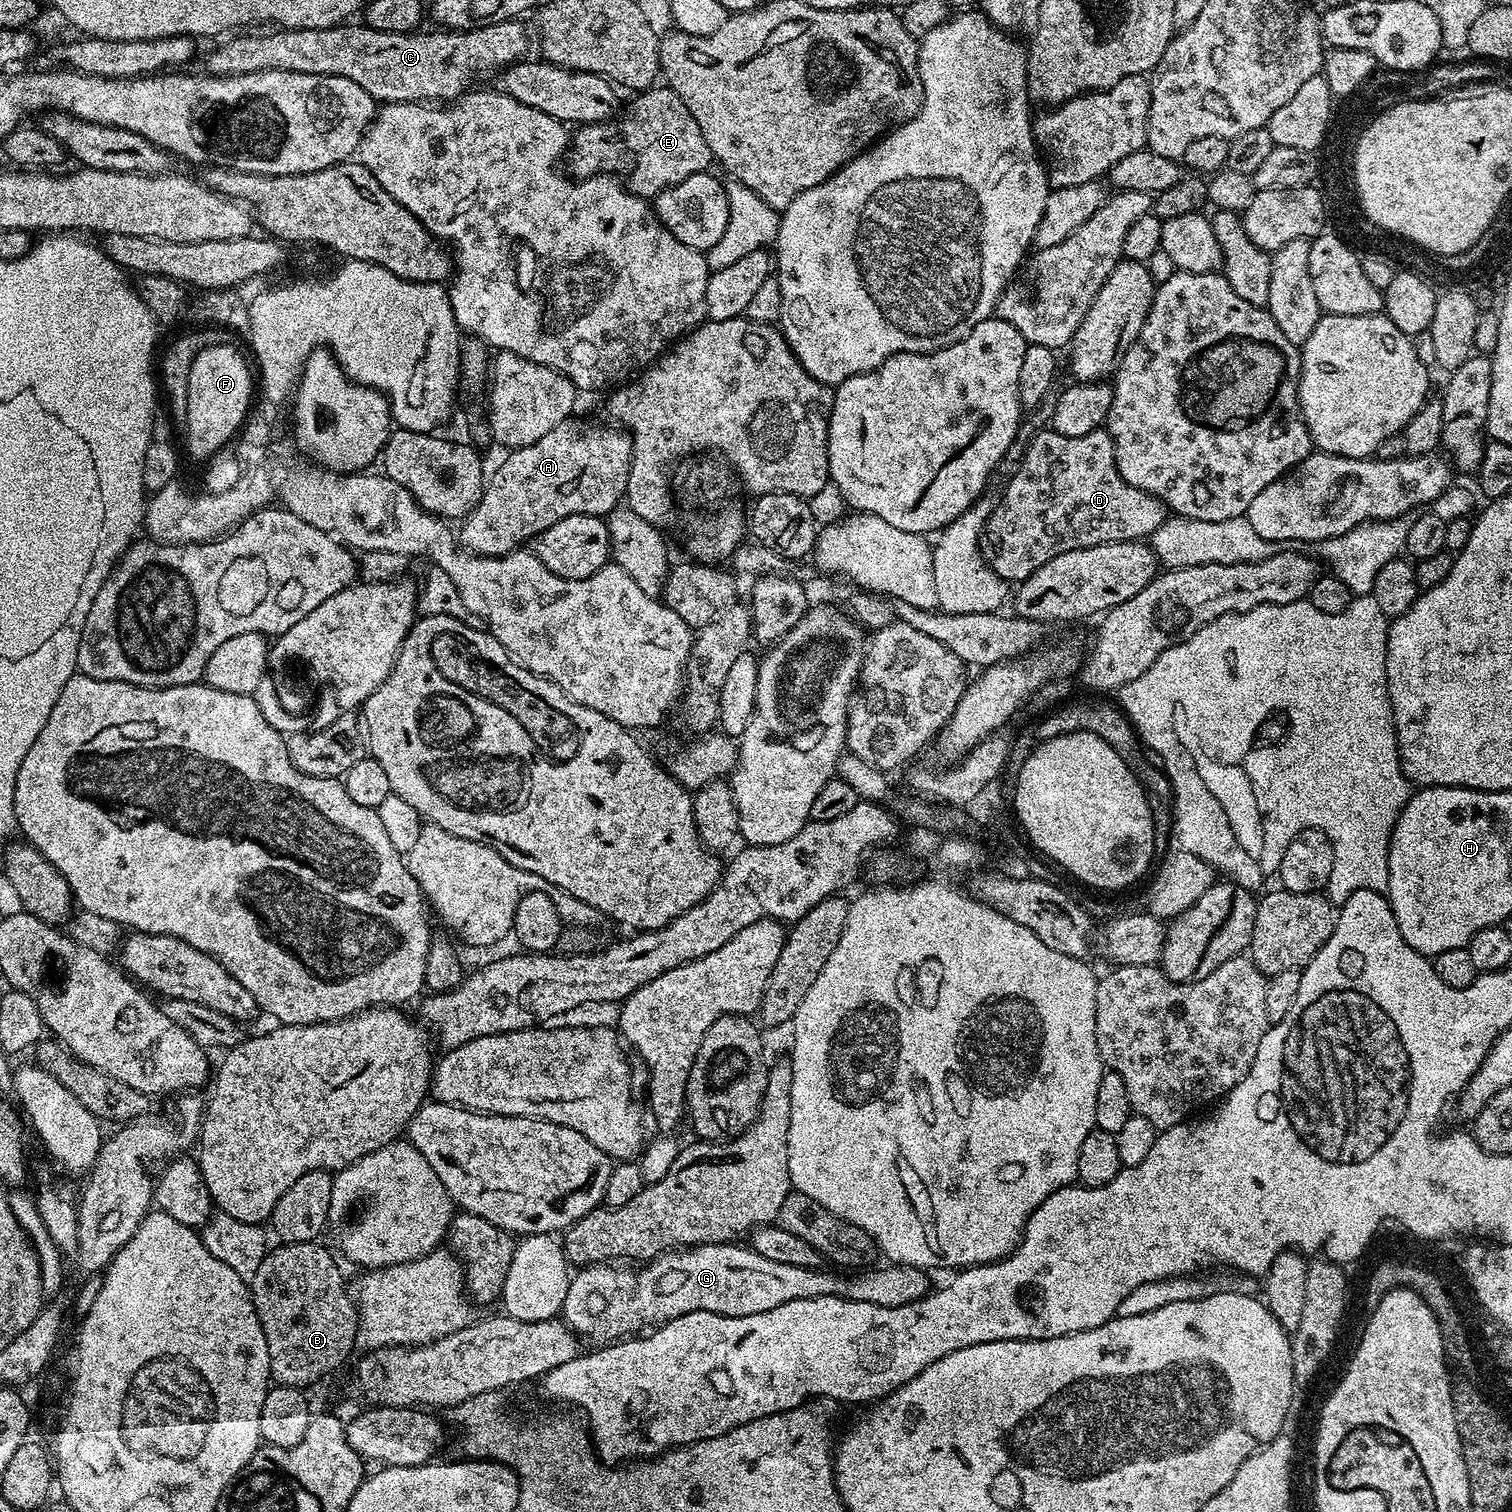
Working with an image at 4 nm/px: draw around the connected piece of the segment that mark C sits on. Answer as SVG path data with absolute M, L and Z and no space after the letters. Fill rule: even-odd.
M516 18L499 19L499 20L493 20L491 22L484 22L481 23L479 26L473 26L463 30L436 30L440 32L422 32L423 30L415 30L415 31L404 32L404 33L392 33L390 30L372 29L368 27L364 22L358 22L358 24L352 24L353 22L341 22L339 24L333 24L332 27L330 28L280 28L279 30L272 30L276 32L252 32L256 30L248 30L245 31L248 32L245 34L245 36L236 36L233 38L233 40L228 40L225 42L225 44L220 44L217 46L217 48L214 49L213 52L210 53L208 56L207 71L217 76L237 76L238 74L244 74L246 72L261 72L262 70L290 70L291 72L301 72L302 74L326 74L327 76L345 76L346 78L350 78L352 82L358 82L358 86L362 86L362 90L366 90L369 94L372 95L373 100L377 102L393 102L397 104L401 104L406 100L411 100L413 102L451 102L465 95L465 93L467 93L469 89L473 87L472 79L474 79L475 76L479 74L479 72L493 71L492 73L495 73L497 70L502 70L506 68L506 66L513 64L516 61L519 61L521 57L523 57L525 53L527 53L524 51L526 51L528 48L528 32L526 29L523 28L522 25L519 24L519 22L520 20Z

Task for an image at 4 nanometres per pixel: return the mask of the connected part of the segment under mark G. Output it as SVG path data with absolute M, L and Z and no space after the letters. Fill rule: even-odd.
M740 1242L694 1244L661 1252L647 1261L646 1266L637 1267L640 1268L637 1272L632 1269L635 1267L620 1262L589 1263L571 1277L562 1319L577 1337L603 1346L694 1310L723 1316L745 1316L774 1310L774 1306L782 1306L782 1302L823 1296L841 1296L847 1300L893 1308L920 1300L930 1291L929 1273L923 1268L889 1263L884 1266L888 1268L872 1266L848 1275L824 1266L807 1268L774 1262L770 1258L762 1258L762 1254L752 1247L744 1245L743 1248L742 1245Z

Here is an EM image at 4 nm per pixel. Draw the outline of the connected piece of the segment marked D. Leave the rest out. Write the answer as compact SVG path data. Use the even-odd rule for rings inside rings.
M1103 427L1095 428L1090 434L1082 434L1078 438L1070 438L1066 434L1058 434L1051 430L1040 432L1028 444L1028 449L1024 452L1024 457L1020 460L1020 469L1008 480L1008 485L1004 488L1004 493L993 503L992 512L988 516L988 521L984 523L984 530L980 534L980 552L984 556L984 563L994 570L1005 582L1019 582L1025 580L1038 566L1050 562L1050 558L1058 558L1058 554L1066 554L1066 550L1082 550L1090 546L1099 544L1109 544L1110 542L1122 542L1123 540L1143 541L1151 537L1152 532L1162 524L1166 518L1164 503L1150 494L1146 490L1138 490L1138 486L1130 486L1120 474L1116 466L1116 455L1112 446L1112 439L1109 438L1107 431Z

